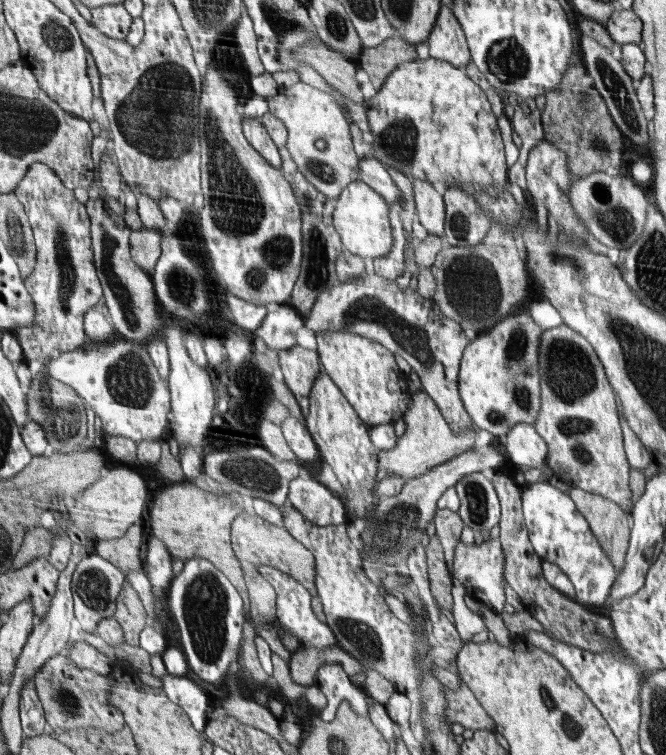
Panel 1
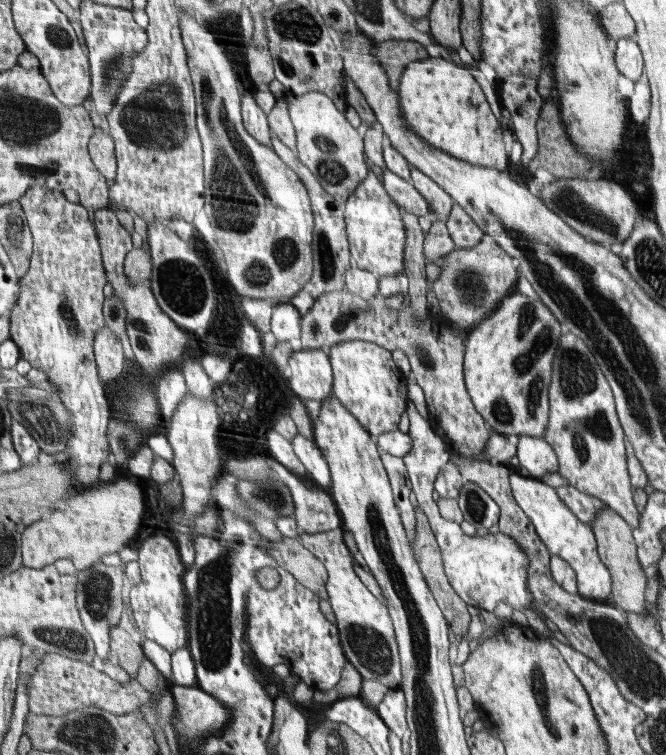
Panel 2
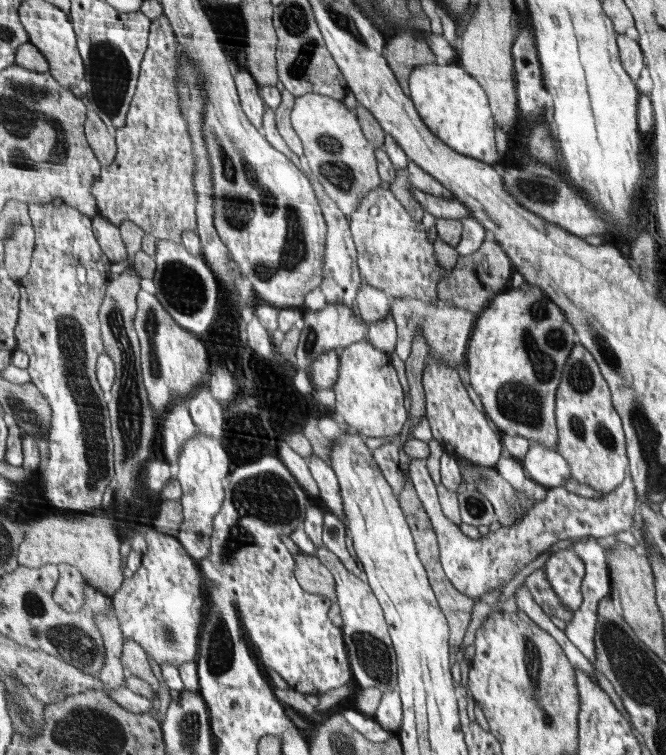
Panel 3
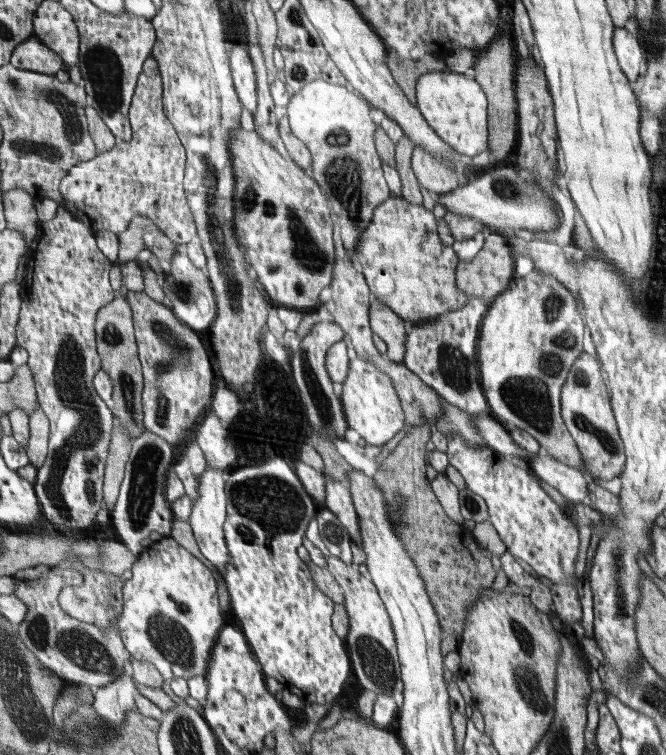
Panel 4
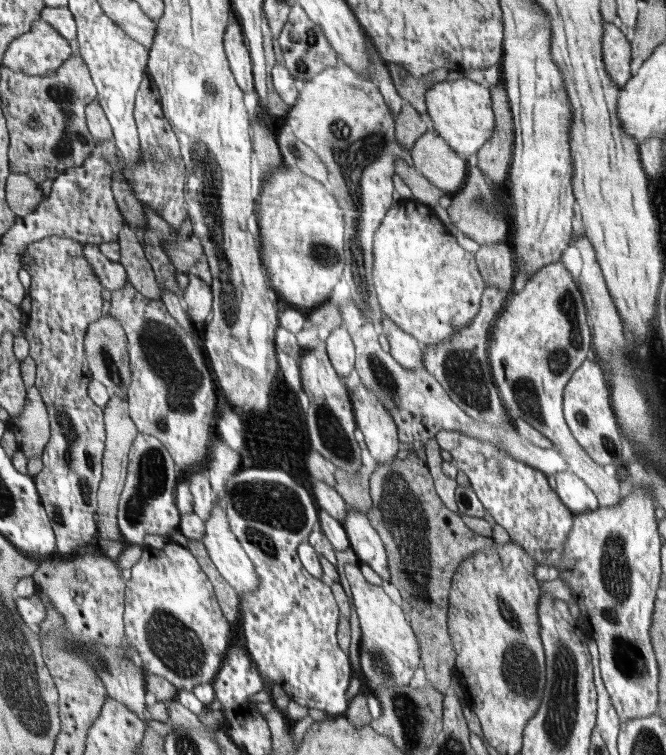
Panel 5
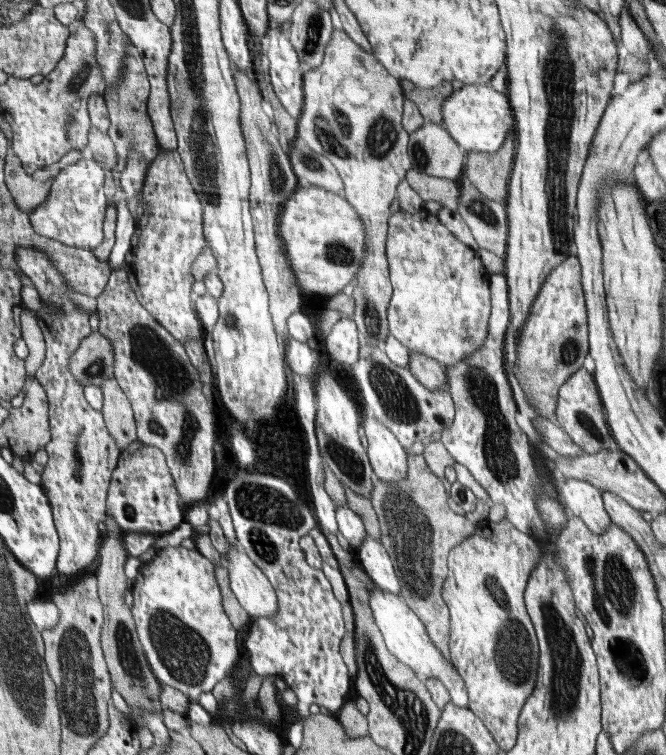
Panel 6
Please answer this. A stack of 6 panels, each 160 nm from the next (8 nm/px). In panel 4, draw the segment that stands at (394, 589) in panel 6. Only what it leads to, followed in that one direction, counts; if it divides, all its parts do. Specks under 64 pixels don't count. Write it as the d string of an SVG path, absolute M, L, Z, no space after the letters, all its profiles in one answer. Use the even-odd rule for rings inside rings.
M322 472L322 475L325 477L325 491L326 498L324 508L333 512L338 520L347 528L349 535L351 536L351 540L361 546L361 538L359 535L359 524L358 524L358 515L355 513L356 509L354 508L354 503L352 502L352 497L349 491L348 485L343 483L342 481L336 480L332 477L326 477L326 474Z

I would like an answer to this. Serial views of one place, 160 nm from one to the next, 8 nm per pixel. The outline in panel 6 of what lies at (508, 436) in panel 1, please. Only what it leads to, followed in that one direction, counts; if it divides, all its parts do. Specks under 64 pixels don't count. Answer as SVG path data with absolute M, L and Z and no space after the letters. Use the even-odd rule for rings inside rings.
M566 479L558 487L559 498L572 516L580 517L594 534L602 534L611 518L605 509L602 493L593 484L579 479Z

